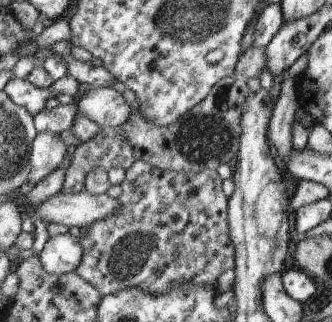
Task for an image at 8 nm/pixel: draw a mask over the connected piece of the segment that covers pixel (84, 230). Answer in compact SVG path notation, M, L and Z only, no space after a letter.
M141 160L134 161L124 173L124 179L119 184L120 195L115 199L117 202L117 210L111 215L104 217L102 220L95 220L88 226L83 226L80 229L78 236L79 243L82 249L82 256L79 265L76 267L75 273L85 283L93 286L99 296L106 296L109 294L123 291L124 289L134 288L144 294L155 294L162 296L171 289L171 284L186 284L190 283L194 286L209 287L216 285L217 277L227 269L233 269L233 246L229 239L229 230L227 229L226 217L226 202L227 197L223 195L221 189L222 179L218 176L216 170L201 170L198 172L174 172L173 170L160 170L152 168L148 163Z

